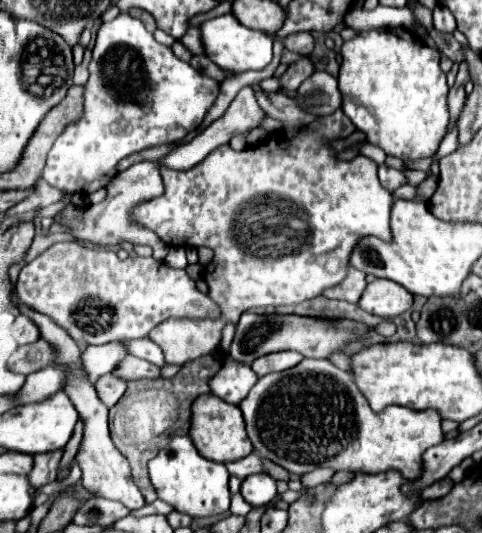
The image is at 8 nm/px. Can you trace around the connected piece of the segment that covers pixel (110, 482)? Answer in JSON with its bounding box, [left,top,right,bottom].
[64,372,144,510]

